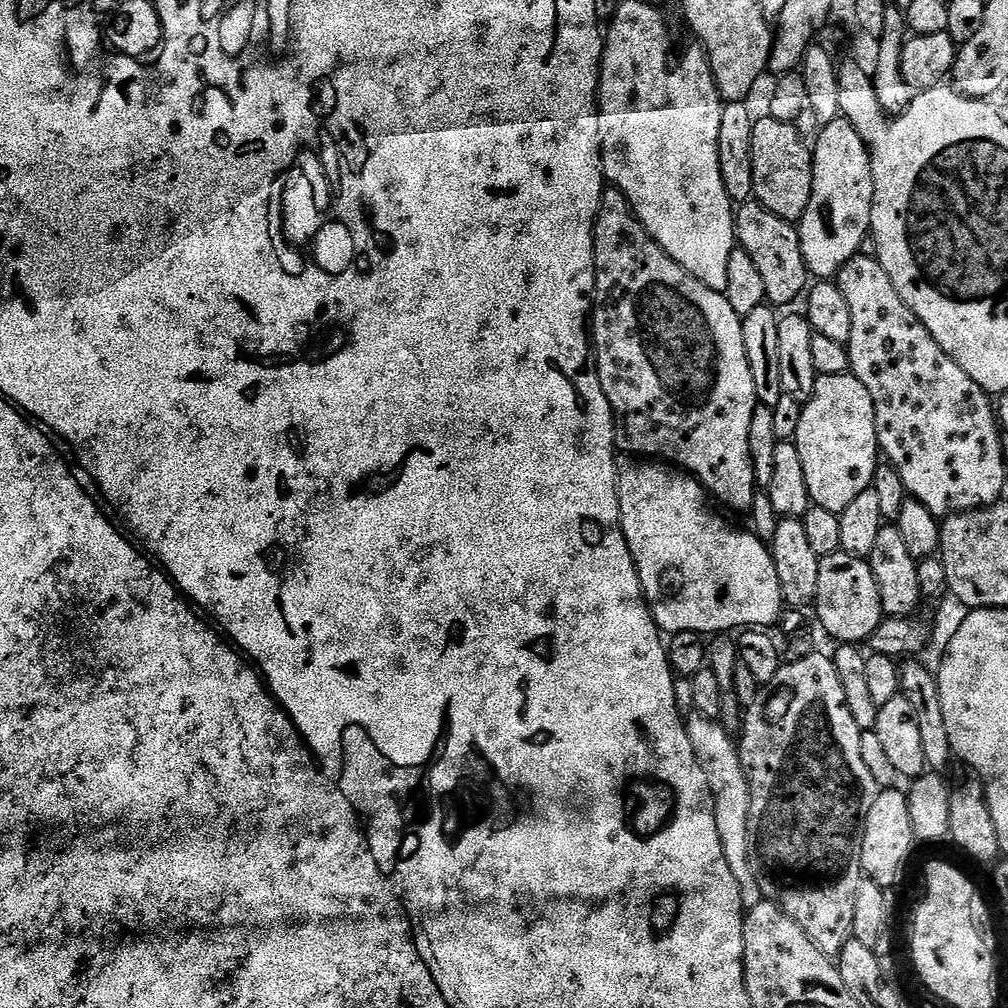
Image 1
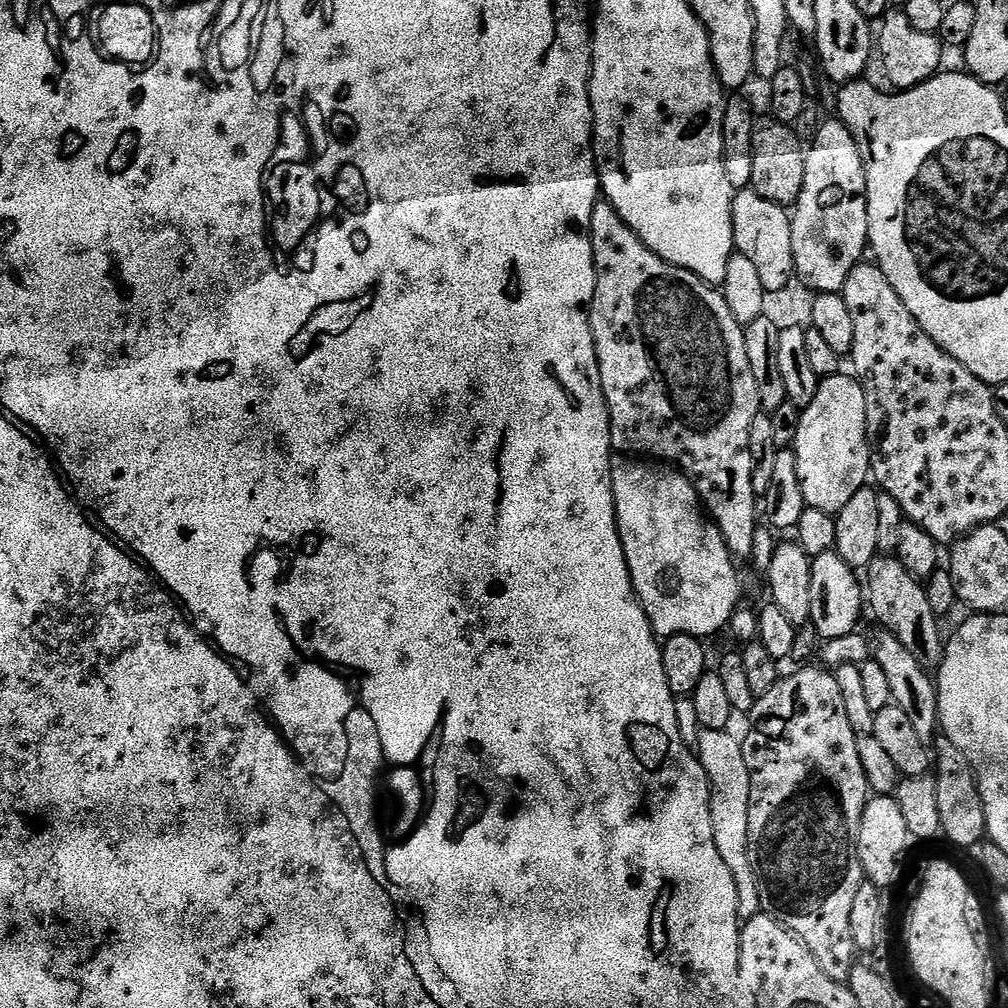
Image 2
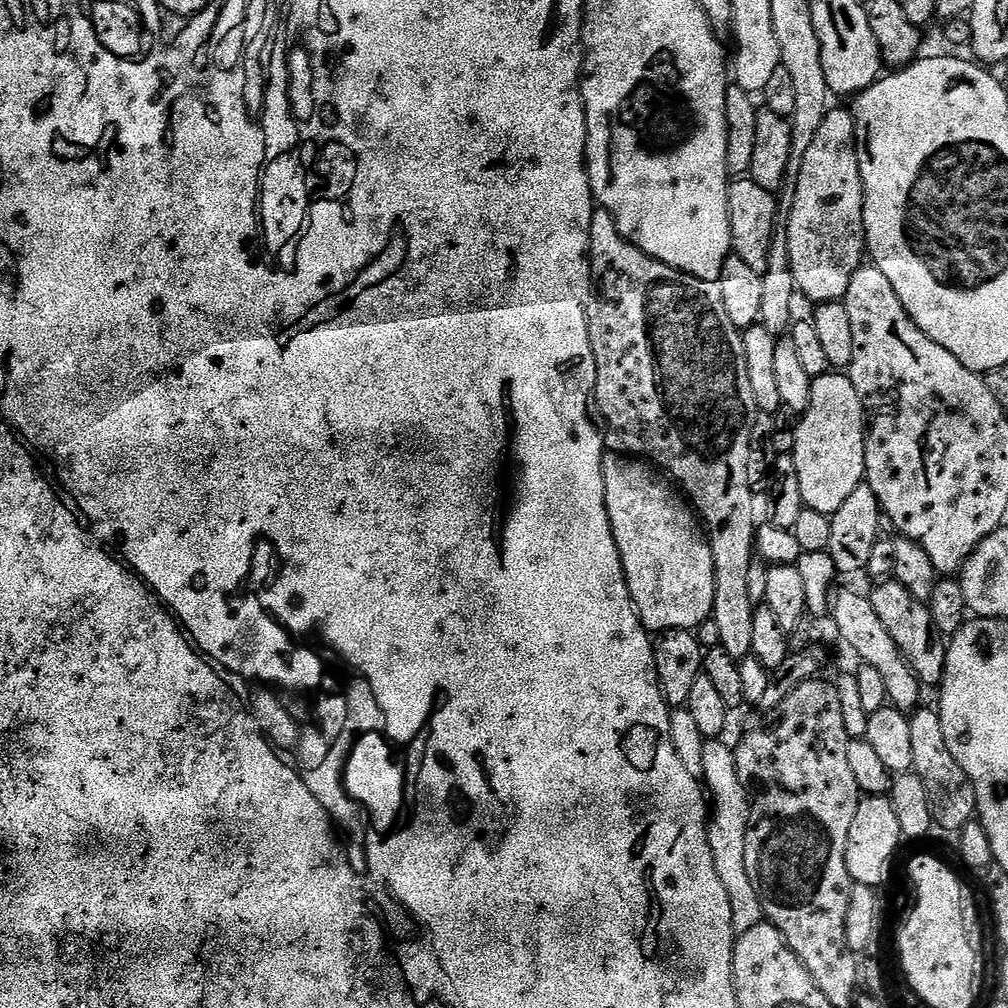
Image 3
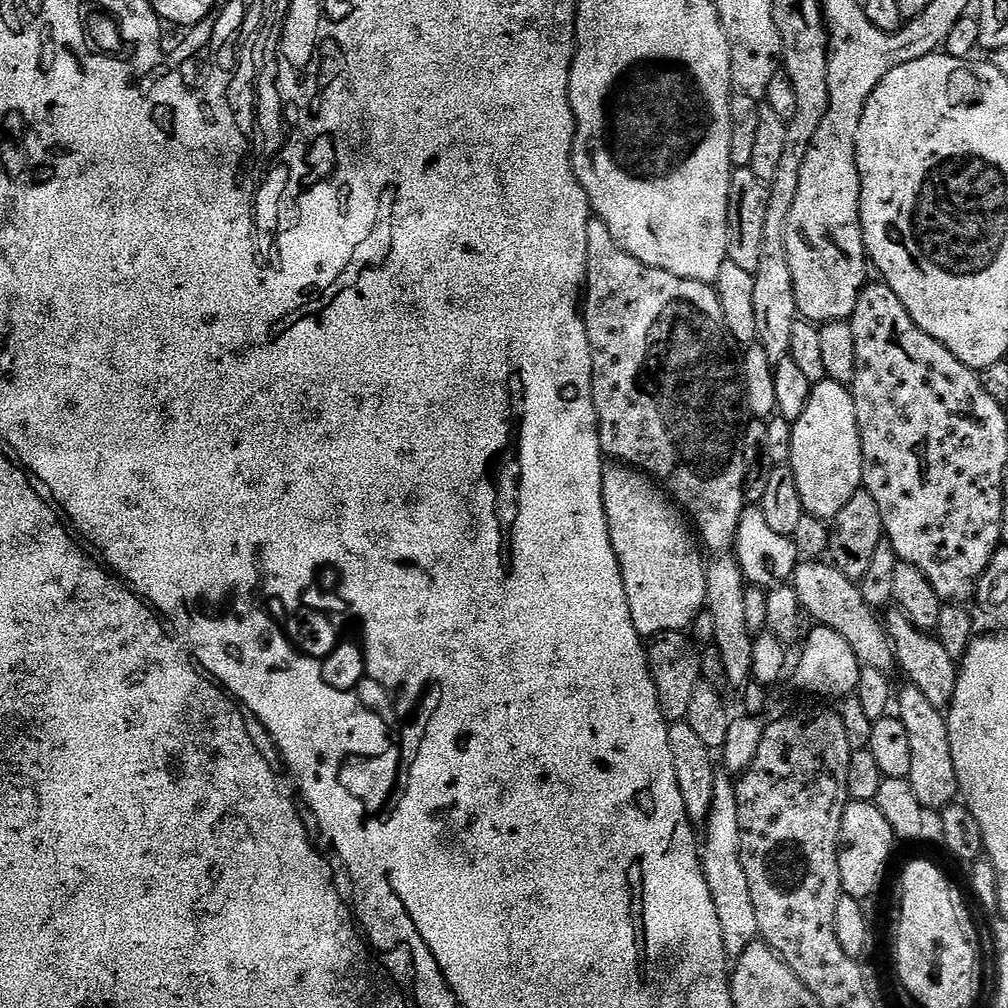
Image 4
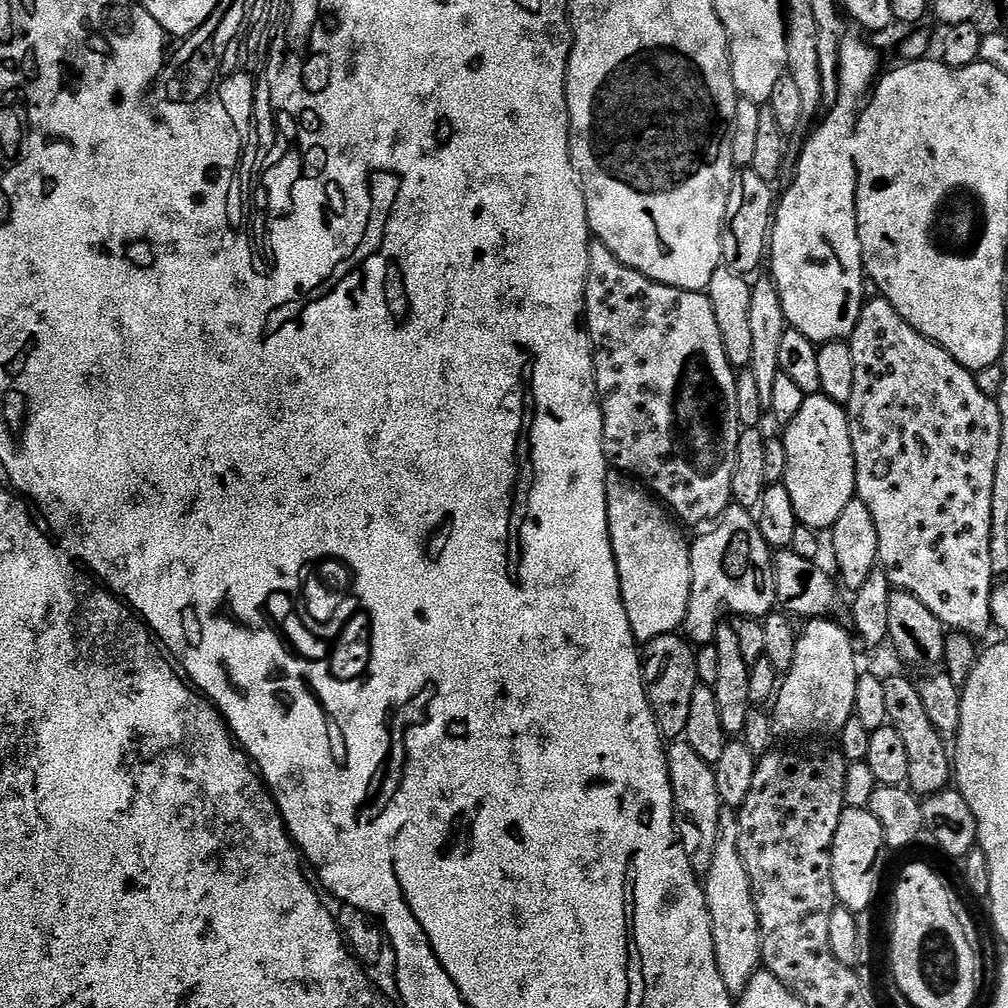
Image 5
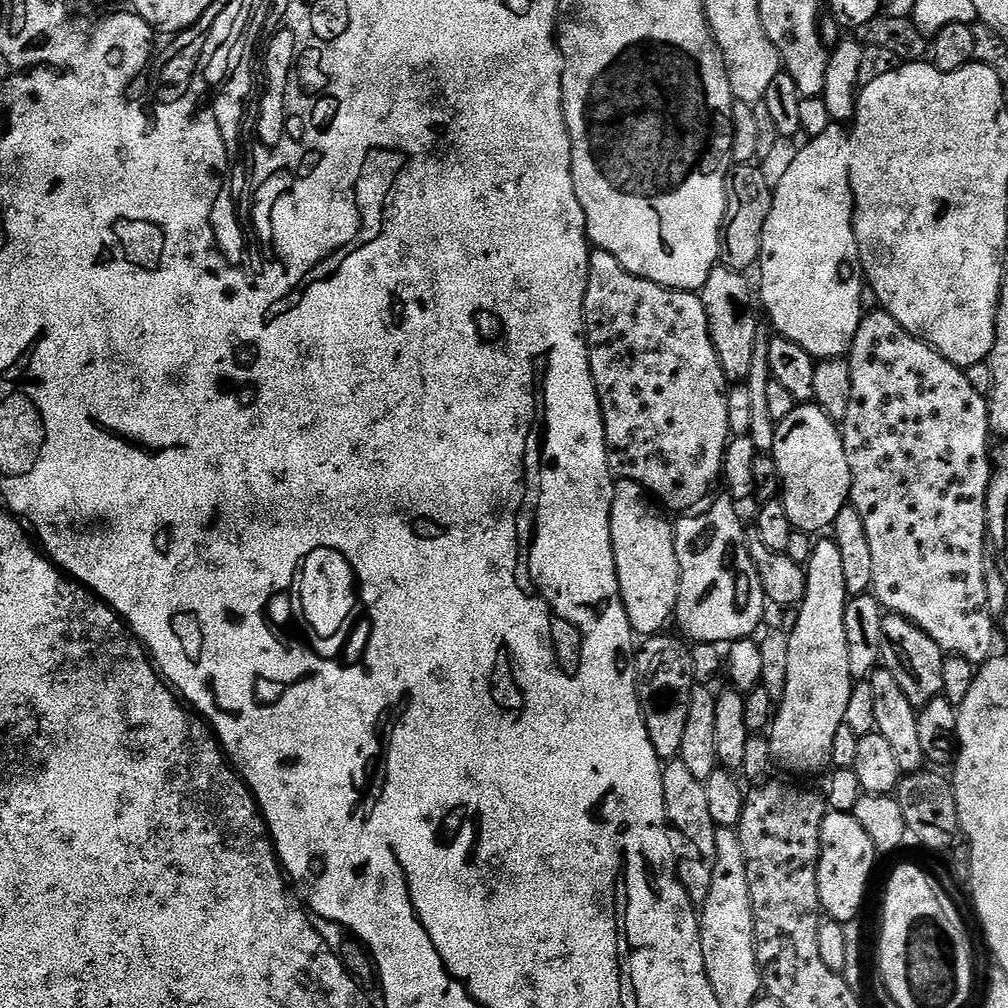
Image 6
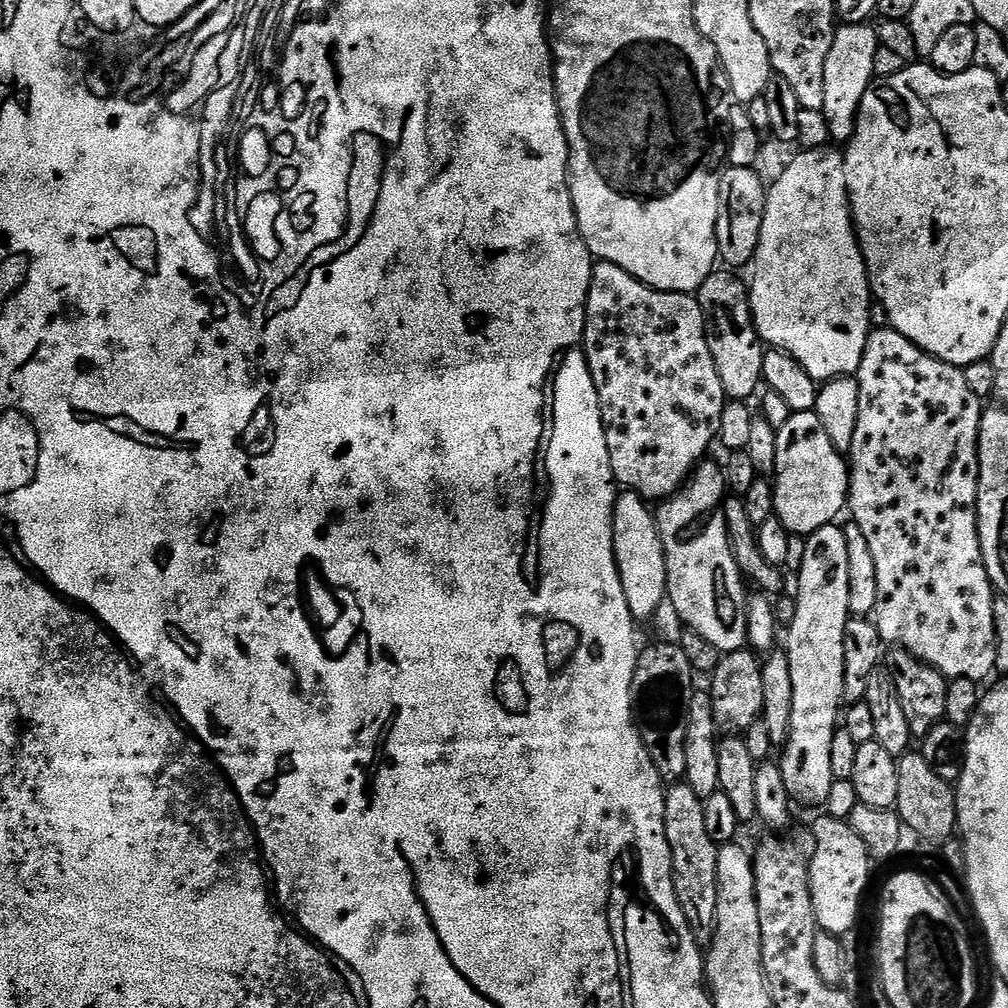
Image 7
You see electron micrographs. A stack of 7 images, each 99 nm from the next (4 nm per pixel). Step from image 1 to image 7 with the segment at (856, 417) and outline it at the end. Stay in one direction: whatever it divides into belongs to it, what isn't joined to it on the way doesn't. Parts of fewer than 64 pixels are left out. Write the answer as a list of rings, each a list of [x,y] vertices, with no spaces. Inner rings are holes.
[[[815,411],[793,412],[788,421],[776,429],[776,470],[774,473],[774,487],[776,497],[774,506],[775,516],[782,522],[782,526],[789,534],[807,538],[814,530],[833,523],[840,511],[845,511],[848,503],[849,465],[845,457],[830,442],[830,436],[817,418]]]

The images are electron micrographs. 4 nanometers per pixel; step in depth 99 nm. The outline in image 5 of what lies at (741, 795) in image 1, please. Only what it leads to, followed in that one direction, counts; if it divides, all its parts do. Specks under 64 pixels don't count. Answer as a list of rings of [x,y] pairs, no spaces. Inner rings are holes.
[[[724,810],[720,814],[720,833],[714,846],[710,868],[702,880],[704,897],[714,934],[714,958],[726,990],[733,994],[744,991],[749,978],[761,967],[760,927],[758,914],[754,910],[754,898],[750,886],[750,874],[742,866],[738,854],[738,816],[735,811]]]

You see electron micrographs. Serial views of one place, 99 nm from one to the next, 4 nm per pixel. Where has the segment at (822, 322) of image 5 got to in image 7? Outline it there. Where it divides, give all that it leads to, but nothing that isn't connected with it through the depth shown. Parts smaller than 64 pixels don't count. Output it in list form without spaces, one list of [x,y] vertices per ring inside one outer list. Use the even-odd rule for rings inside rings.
[[[812,148],[809,152],[800,152],[788,165],[784,168],[784,173],[777,178],[776,181],[771,181],[770,187],[767,189],[768,201],[764,207],[764,217],[762,218],[762,226],[760,227],[760,237],[758,238],[758,250],[756,251],[756,258],[754,261],[754,267],[752,272],[752,284],[750,280],[750,287],[748,288],[748,302],[752,305],[752,321],[756,324],[756,333],[759,334],[761,341],[768,348],[783,348],[785,352],[790,353],[796,361],[802,366],[802,370],[806,370],[806,374],[810,374],[810,378],[814,378],[817,382],[823,382],[825,380],[833,380],[839,376],[855,376],[858,366],[862,362],[862,350],[866,348],[866,342],[868,341],[868,333],[873,327],[874,321],[872,321],[871,308],[874,308],[874,297],[872,295],[872,289],[868,287],[868,271],[864,265],[864,256],[860,252],[860,241],[856,238],[856,229],[852,223],[852,209],[848,207],[848,187],[846,186],[846,174],[844,173],[844,158],[838,151],[835,152],[832,148]]]

